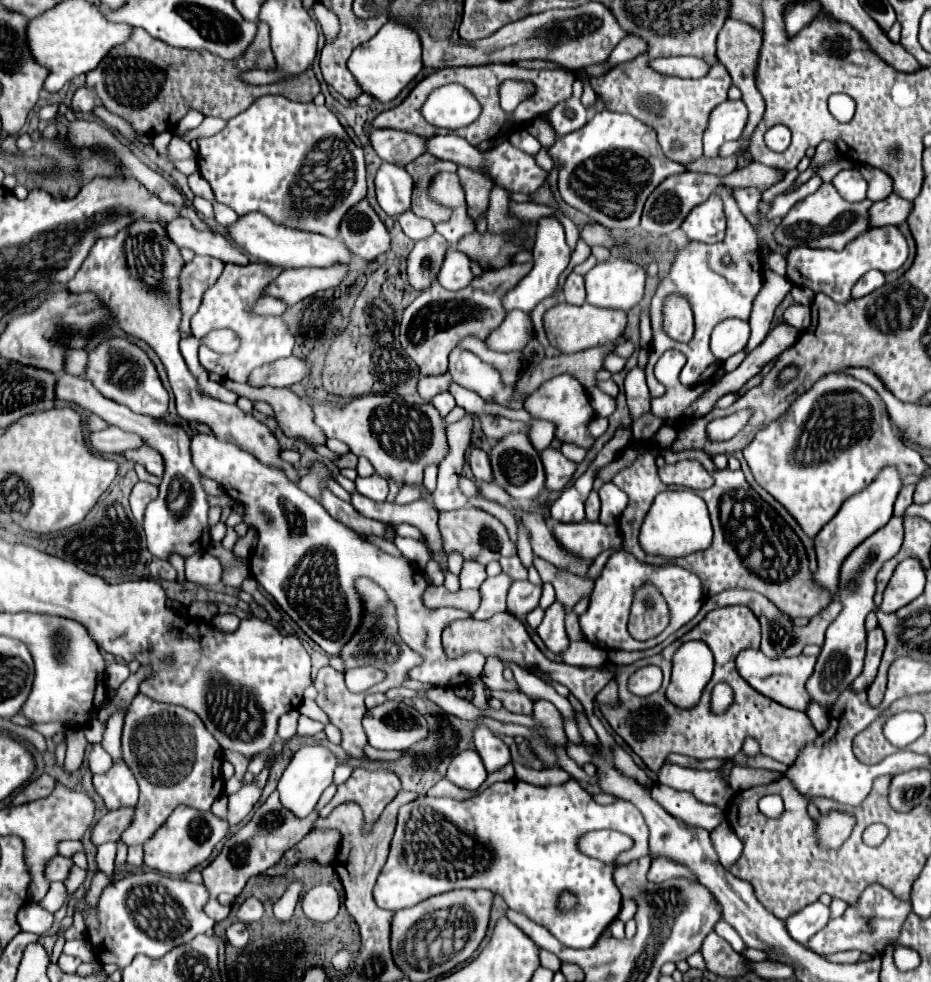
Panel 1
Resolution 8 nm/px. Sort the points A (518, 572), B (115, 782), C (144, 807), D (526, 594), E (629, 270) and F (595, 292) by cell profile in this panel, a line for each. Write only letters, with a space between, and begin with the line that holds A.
A
B
C
D
E F

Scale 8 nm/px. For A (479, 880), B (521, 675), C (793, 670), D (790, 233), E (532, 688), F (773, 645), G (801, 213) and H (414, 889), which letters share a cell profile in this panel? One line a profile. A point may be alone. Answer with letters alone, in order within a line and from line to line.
A H
B E
C
D G
F

